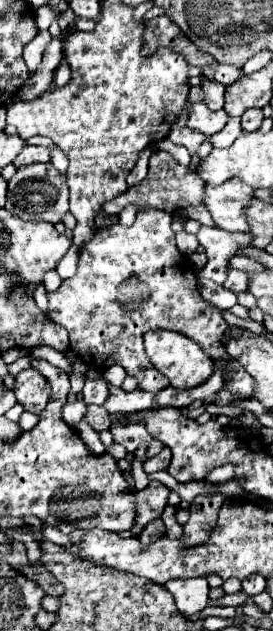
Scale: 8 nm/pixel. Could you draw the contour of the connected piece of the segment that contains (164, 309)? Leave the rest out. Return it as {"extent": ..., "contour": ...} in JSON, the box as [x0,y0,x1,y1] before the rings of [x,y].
{"extent":[48,207,254,399],"contour":[[[142,207],[132,227],[116,223],[98,229],[92,241],[80,249],[76,275],[48,293],[48,317],[68,329],[70,347],[86,365],[100,365],[98,369],[102,369],[118,363],[128,375],[138,379],[138,389],[152,393],[162,391],[168,381],[160,381],[164,377],[150,365],[144,353],[144,333],[150,329],[172,329],[190,335],[210,359],[224,361],[226,389],[240,399],[250,399],[254,379],[238,363],[230,367],[230,357],[222,345],[228,323],[220,309],[200,297],[196,273],[190,259],[178,251],[170,223],[170,213]]]}

